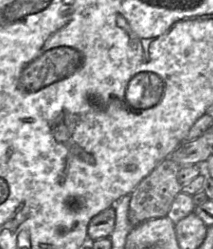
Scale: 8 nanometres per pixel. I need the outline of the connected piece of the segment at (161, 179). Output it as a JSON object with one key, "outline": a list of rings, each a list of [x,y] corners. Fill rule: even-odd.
{"outline":[[[166,158],[136,186],[130,194],[128,211],[129,221],[134,227],[151,219],[168,216],[174,199],[182,191],[178,181],[178,172],[182,167],[171,158]]]}

